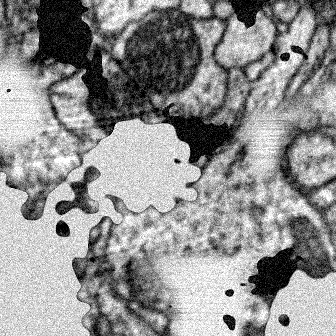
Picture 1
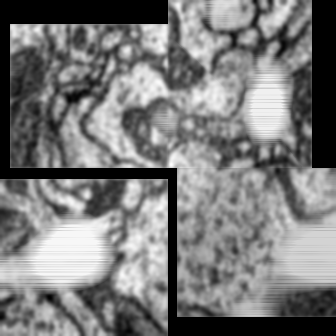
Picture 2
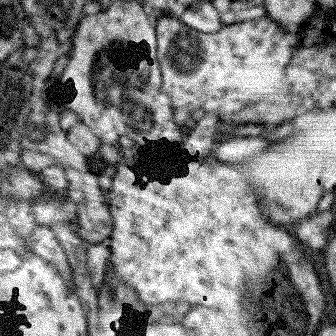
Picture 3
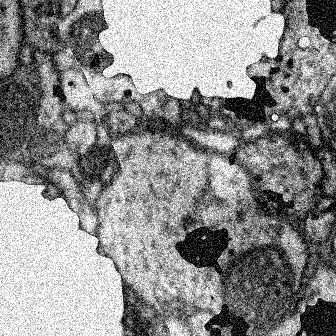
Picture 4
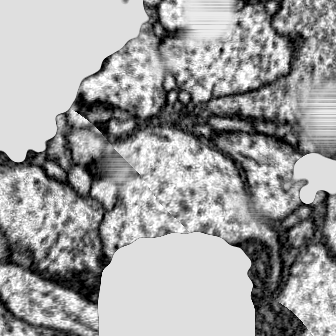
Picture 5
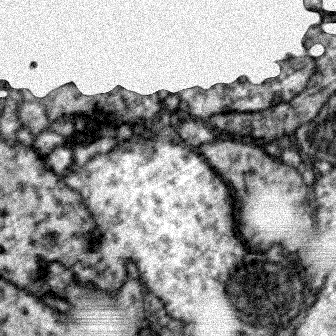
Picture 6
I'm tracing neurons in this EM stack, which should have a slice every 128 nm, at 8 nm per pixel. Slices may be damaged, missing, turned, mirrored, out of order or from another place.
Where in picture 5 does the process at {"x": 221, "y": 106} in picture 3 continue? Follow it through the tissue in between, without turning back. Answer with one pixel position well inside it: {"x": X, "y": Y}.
{"x": 229, "y": 55}

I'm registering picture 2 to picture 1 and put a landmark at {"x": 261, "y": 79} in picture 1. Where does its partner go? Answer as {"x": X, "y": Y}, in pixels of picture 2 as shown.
{"x": 235, "y": 50}

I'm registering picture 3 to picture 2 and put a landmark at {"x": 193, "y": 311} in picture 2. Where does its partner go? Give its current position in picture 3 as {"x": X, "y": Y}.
{"x": 166, "y": 301}

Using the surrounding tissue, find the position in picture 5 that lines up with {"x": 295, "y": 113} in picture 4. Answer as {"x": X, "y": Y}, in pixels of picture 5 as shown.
{"x": 284, "y": 112}

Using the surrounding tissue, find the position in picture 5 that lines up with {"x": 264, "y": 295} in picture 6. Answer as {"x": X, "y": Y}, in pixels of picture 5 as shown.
{"x": 259, "y": 307}

